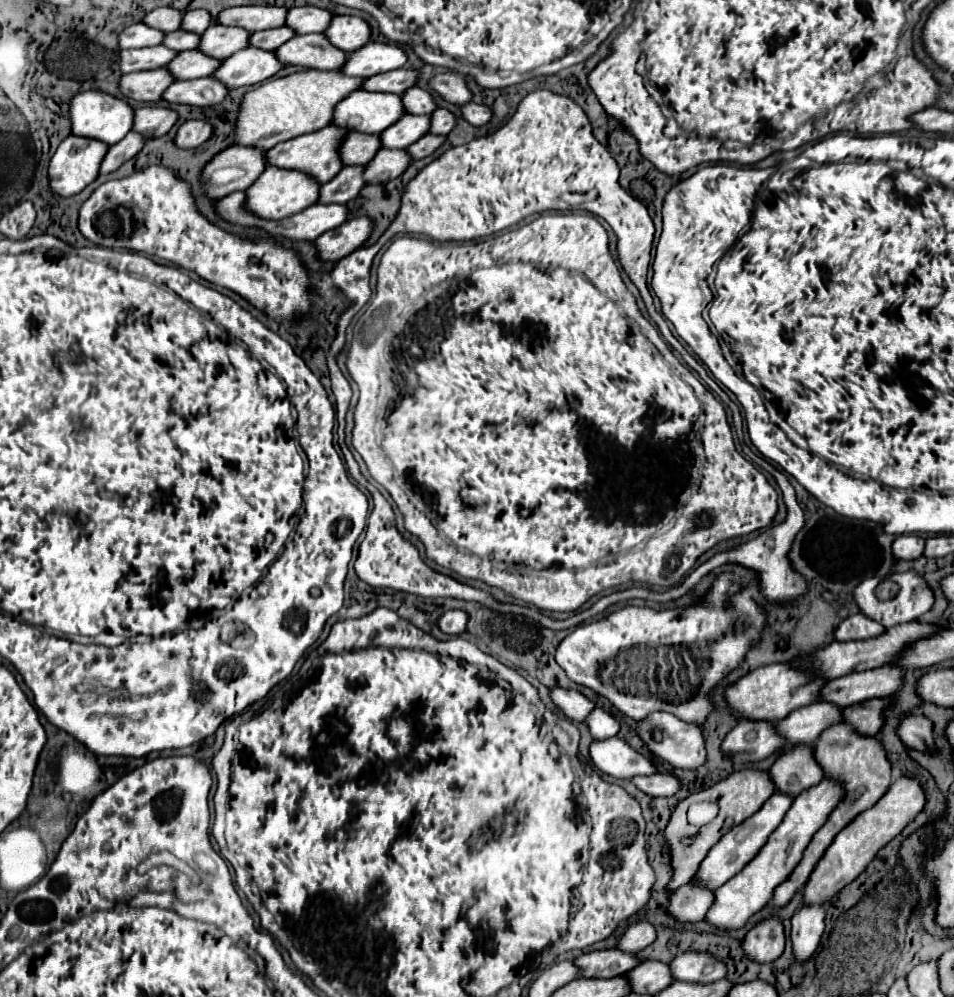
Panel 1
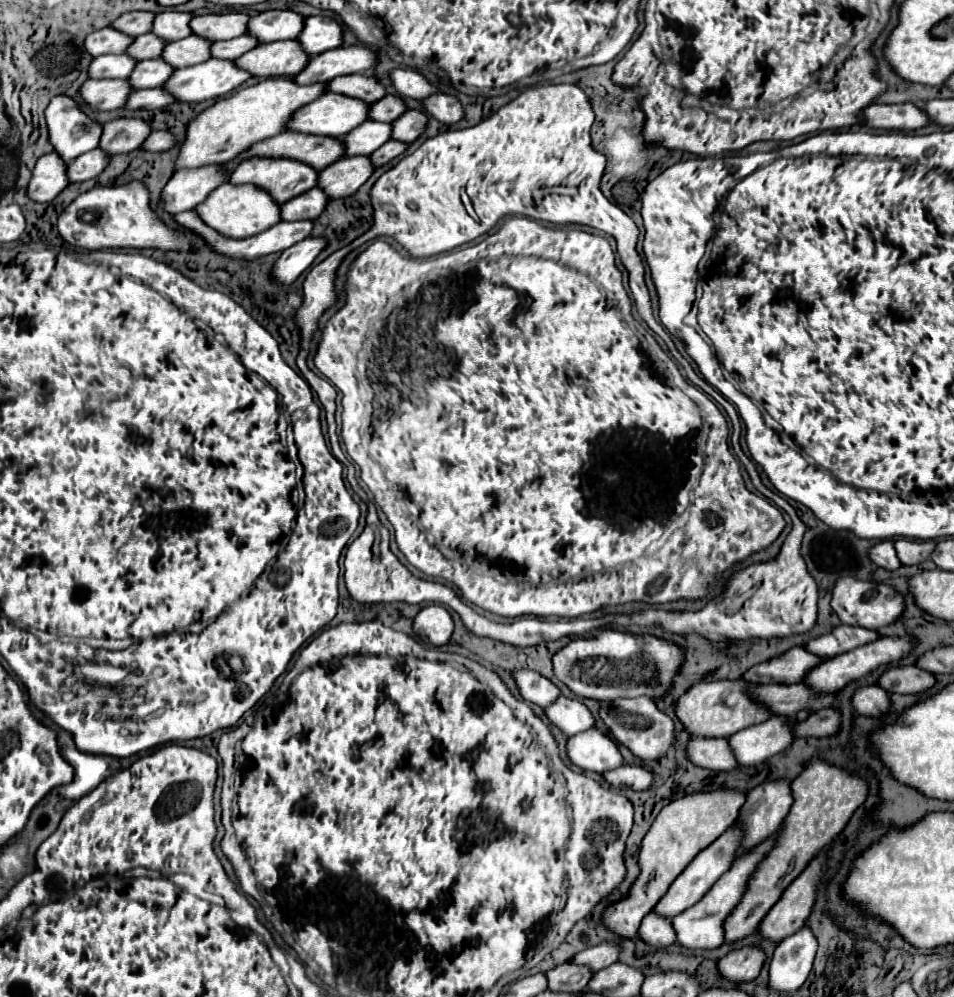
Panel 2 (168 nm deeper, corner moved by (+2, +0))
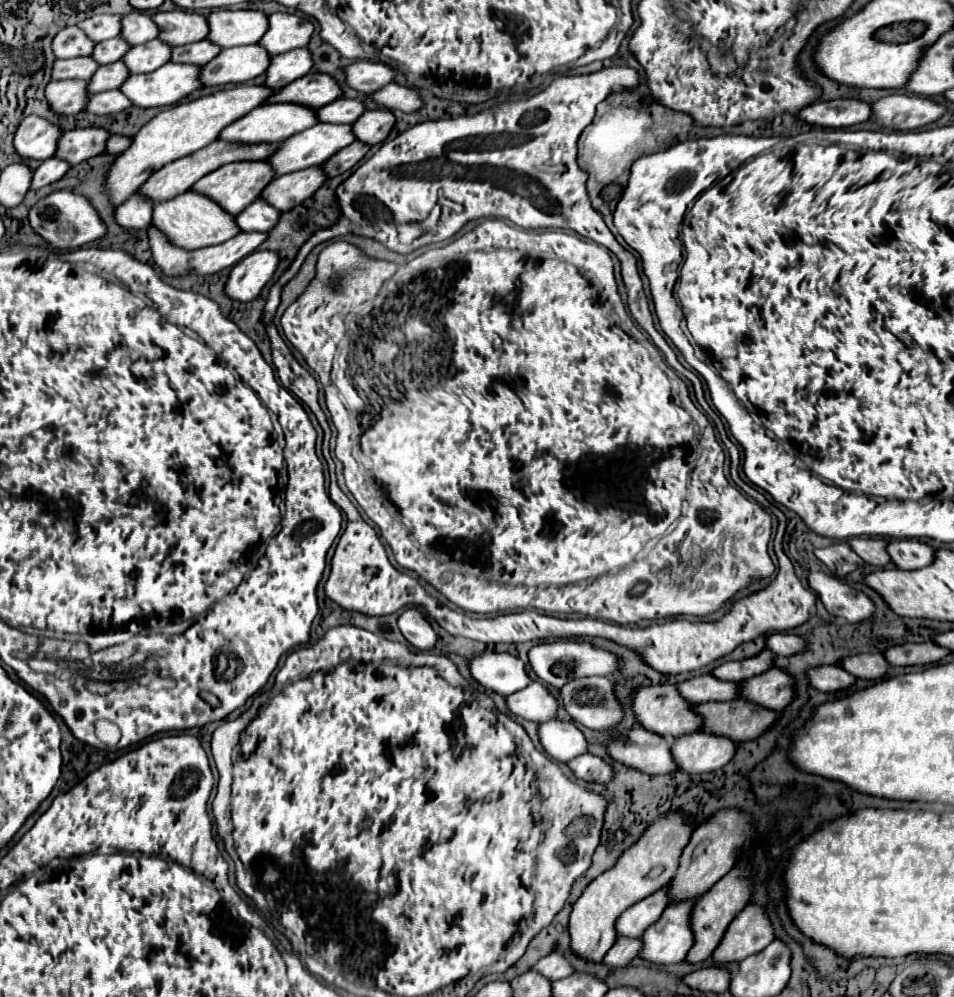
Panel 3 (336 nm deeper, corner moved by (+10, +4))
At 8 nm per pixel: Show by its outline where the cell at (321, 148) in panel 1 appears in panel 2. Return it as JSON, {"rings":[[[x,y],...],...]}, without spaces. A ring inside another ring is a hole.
{"rings":[[[252,157],[244,159],[230,179],[234,185],[254,183],[272,193],[278,203],[302,195],[318,185],[318,171],[286,157]]]}

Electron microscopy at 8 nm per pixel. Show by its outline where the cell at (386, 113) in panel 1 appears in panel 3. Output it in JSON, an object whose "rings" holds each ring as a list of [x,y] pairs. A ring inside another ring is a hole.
{"rings":[[[272,103],[272,105],[256,107],[244,117],[230,123],[220,131],[218,139],[228,143],[240,143],[240,145],[256,145],[256,143],[274,145],[288,139],[288,135],[294,135],[296,131],[304,131],[304,127],[312,127],[312,125],[316,125],[314,109],[308,109],[304,105],[294,105],[294,103]]]}

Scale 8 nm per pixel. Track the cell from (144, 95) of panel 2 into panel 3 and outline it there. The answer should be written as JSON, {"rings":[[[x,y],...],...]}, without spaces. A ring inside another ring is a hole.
{"rings":[[[106,91],[100,95],[92,95],[84,107],[84,111],[94,113],[94,115],[110,115],[116,111],[124,111],[124,107],[132,107],[132,103],[128,103],[128,99],[124,95],[120,95],[120,91]]]}

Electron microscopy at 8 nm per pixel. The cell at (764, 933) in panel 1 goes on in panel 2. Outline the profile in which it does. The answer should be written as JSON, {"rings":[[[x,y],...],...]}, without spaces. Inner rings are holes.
{"rings":[[[740,947],[730,951],[724,959],[718,961],[720,975],[730,981],[752,981],[760,975],[766,961],[766,953],[762,947]]]}

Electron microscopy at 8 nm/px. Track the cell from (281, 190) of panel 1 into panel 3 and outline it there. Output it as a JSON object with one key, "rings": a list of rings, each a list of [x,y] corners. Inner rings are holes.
{"rings":[[[186,191],[184,195],[178,195],[170,201],[156,203],[156,207],[152,209],[150,225],[154,225],[172,245],[192,251],[192,249],[224,243],[232,235],[238,235],[240,231],[236,231],[236,225],[232,223],[232,219],[234,217],[228,215],[226,211],[220,211],[220,207],[216,207],[216,203],[204,199],[204,195]]]}

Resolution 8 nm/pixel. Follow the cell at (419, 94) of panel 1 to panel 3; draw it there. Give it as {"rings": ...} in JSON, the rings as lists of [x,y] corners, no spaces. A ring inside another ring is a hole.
{"rings":[[[336,99],[314,111],[320,123],[354,123],[364,113],[364,105],[356,99]]]}

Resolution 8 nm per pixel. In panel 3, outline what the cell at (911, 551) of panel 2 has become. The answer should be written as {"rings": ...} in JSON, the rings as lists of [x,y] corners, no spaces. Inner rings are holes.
{"rings":[[[856,537],[856,539],[846,539],[850,549],[868,565],[874,567],[884,567],[888,565],[888,553],[884,551],[886,541],[882,539],[866,539],[866,537]]]}

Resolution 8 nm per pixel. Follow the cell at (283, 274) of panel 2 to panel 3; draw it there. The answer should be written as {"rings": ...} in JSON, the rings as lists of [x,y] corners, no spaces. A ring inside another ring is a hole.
{"rings":[[[254,251],[238,261],[224,285],[224,293],[240,303],[248,303],[258,297],[262,287],[270,281],[278,267],[278,253],[274,251]]]}

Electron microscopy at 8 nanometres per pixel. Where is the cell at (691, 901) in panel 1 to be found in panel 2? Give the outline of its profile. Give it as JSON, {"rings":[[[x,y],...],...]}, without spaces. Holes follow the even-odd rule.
{"rings":[[[654,911],[642,919],[638,935],[652,947],[668,947],[676,941],[676,929],[672,925],[672,917],[656,915]]]}

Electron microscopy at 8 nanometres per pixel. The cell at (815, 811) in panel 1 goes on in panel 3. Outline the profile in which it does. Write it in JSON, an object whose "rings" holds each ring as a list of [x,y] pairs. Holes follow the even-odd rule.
{"rings":[[[684,903],[684,907],[666,907],[660,919],[644,931],[642,949],[640,949],[640,957],[644,961],[656,965],[672,965],[684,961],[684,955],[692,945],[692,933],[688,931],[688,907],[692,907],[692,903]]]}

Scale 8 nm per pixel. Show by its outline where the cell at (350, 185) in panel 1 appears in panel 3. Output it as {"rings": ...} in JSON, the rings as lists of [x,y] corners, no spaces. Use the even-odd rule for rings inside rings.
{"rings":[[[256,199],[256,203],[248,205],[242,213],[234,217],[234,223],[244,233],[250,233],[250,231],[266,233],[270,227],[276,225],[278,217],[280,217],[280,211],[276,211],[274,207],[268,207],[268,203],[264,203],[262,199]]]}

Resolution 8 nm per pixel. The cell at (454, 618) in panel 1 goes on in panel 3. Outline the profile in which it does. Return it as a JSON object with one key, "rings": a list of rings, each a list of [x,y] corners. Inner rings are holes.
{"rings":[[[418,607],[406,609],[398,619],[398,627],[400,627],[402,635],[406,637],[406,641],[412,647],[416,647],[418,651],[432,649],[436,643],[436,633],[434,633],[432,625],[428,623],[428,619],[424,619],[424,615],[420,615]]]}

